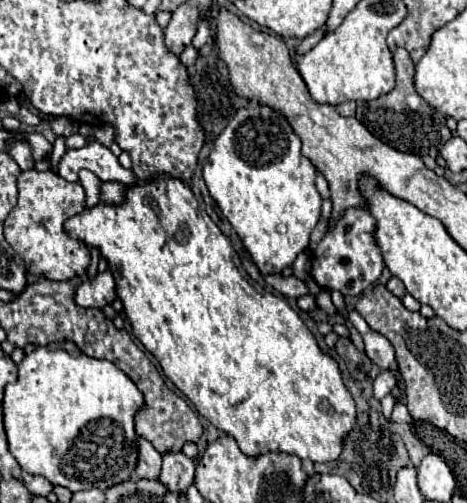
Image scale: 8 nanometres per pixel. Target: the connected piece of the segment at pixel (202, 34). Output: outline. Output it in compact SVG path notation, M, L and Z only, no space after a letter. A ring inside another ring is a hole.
M204 19L204 21L202 21L202 25L198 27L196 35L194 35L192 47L194 47L196 51L200 51L200 49L208 43L208 39L210 39L210 21L208 21L208 19Z

